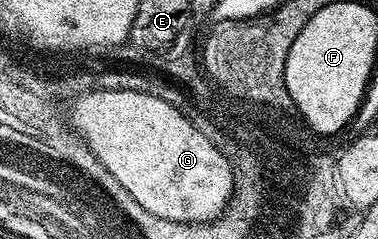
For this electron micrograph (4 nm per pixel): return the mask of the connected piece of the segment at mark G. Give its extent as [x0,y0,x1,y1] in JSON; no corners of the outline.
[67,91,234,223]

